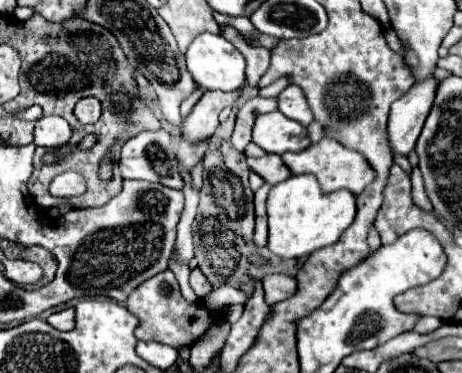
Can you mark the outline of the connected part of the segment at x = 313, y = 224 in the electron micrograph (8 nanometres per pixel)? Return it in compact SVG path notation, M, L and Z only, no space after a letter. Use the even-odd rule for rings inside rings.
M314 174L290 176L272 186L268 196L268 248L280 258L302 258L314 250L338 242L340 234L354 222L356 196L350 190L322 192Z

